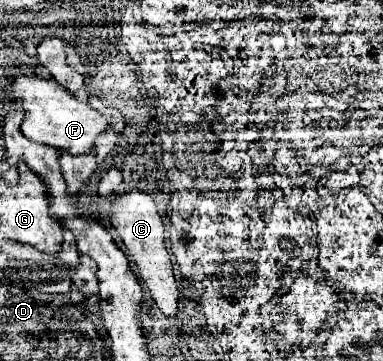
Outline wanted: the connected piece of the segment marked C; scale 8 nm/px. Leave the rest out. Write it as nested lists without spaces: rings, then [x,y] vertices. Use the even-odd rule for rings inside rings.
[[[131,189],[113,201],[113,205],[109,209],[109,219],[111,219],[113,227],[117,229],[119,239],[125,245],[125,251],[135,261],[135,265],[139,269],[139,279],[143,281],[145,289],[151,293],[151,299],[157,303],[158,308],[165,316],[174,317],[181,307],[181,291],[179,291],[179,283],[173,275],[171,255],[167,253],[165,237],[163,237],[165,227],[163,227],[163,219],[157,211],[155,201],[147,193],[143,193],[139,189]]]

